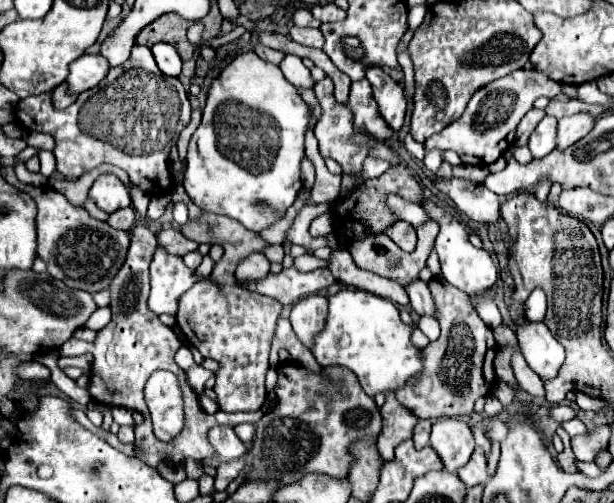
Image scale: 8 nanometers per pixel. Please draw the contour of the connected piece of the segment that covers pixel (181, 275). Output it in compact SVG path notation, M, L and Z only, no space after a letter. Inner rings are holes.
M157 246L151 262L151 294L149 308L155 314L177 314L179 298L193 286L203 280L195 274L195 270L187 268L181 256L173 256L165 252L165 248Z

